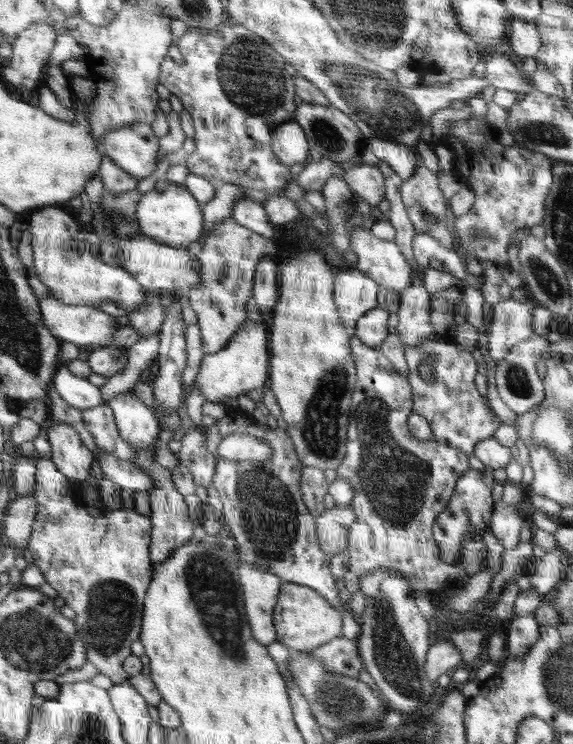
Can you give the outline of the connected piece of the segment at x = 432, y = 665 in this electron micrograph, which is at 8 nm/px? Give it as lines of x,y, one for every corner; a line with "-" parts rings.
441,640
434,643
425,656
424,670
427,679
435,684
442,674
451,673
460,664
460,653
448,641

